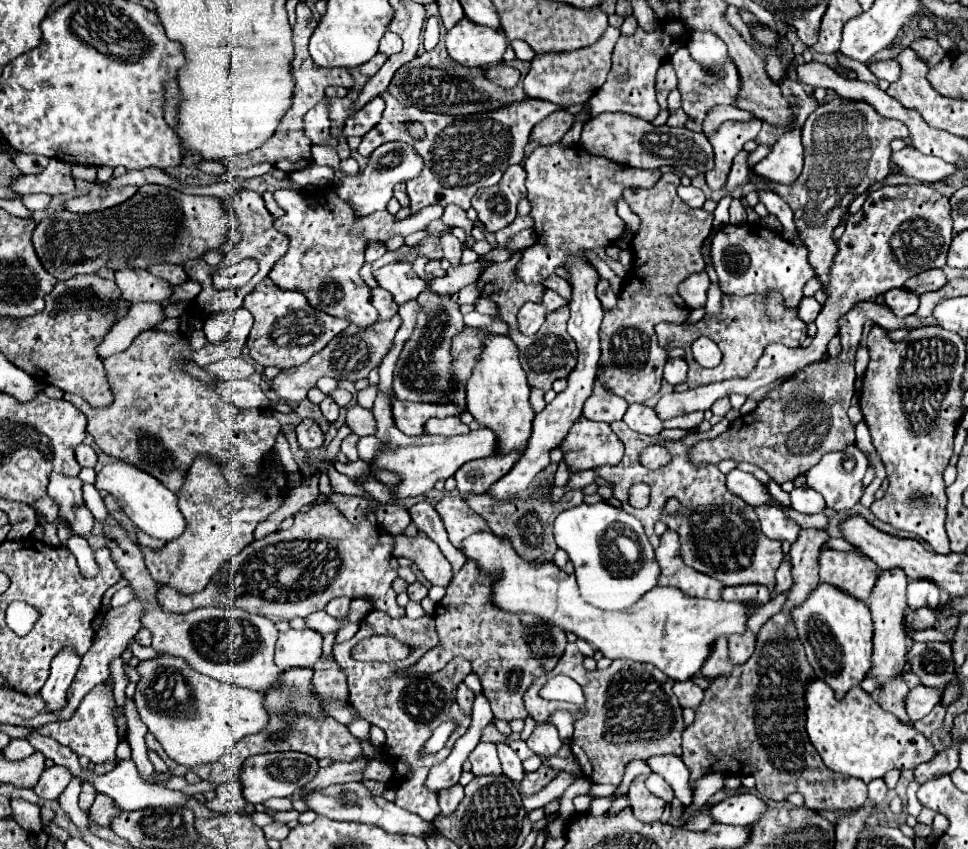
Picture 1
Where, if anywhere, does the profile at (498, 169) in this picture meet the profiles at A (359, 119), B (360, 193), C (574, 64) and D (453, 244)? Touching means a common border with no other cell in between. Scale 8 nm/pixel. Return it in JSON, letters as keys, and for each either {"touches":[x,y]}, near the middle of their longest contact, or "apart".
{"A":{"touches":[381,115]},"B":{"touches":[392,141]},"C":{"touches":[544,100]},"D":"apart"}

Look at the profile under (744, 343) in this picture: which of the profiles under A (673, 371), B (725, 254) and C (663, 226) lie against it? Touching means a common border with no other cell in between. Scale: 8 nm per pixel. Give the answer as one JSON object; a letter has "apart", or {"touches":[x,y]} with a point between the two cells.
{"A":{"touches":[687,372]},"B":{"touches":[763,295]},"C":{"touches":[657,334]}}

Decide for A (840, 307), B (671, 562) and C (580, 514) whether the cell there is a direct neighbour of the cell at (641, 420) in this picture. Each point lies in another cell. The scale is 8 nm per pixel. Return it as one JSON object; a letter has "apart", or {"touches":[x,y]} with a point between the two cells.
{"A":{"touches":[657,415]},"B":"apart","C":"apart"}

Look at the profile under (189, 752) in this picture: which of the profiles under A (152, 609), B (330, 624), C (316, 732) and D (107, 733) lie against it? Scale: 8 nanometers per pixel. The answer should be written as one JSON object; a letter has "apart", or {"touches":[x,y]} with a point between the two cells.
{"A":{"touches":[212,677]},"B":"apart","C":{"touches":[241,739]},"D":"apart"}

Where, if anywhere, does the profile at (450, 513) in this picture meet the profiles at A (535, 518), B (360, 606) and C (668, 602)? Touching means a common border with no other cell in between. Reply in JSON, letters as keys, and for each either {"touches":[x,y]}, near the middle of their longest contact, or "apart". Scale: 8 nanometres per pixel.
{"A":{"touches":[477,513]},"B":"apart","C":{"touches":[471,534]}}

